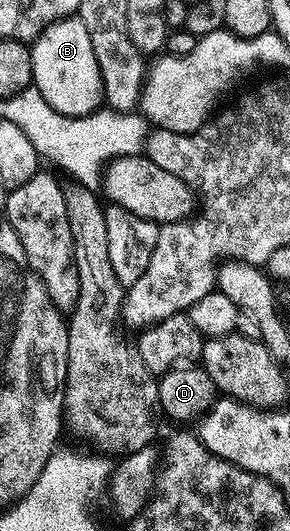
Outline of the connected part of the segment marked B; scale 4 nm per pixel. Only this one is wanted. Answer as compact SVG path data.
M78 16L52 23L36 37L31 50L33 87L52 109L67 116L88 116L103 105L101 71L98 70L90 34Z

